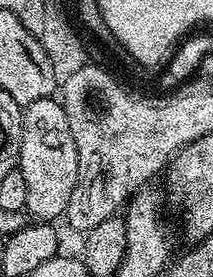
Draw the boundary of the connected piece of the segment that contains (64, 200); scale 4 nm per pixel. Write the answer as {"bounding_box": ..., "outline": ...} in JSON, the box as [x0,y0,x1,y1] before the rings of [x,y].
{"bounding_box":[18,97,77,221],"outline":[[[52,97],[33,101],[22,108],[23,132],[21,133],[21,149],[19,150],[18,170],[25,177],[25,186],[29,189],[29,201],[26,214],[35,221],[55,221],[62,216],[69,205],[69,197],[73,197],[73,185],[77,185],[77,145],[73,141],[73,132],[69,130],[69,117],[65,117],[65,109],[58,98]]]}

